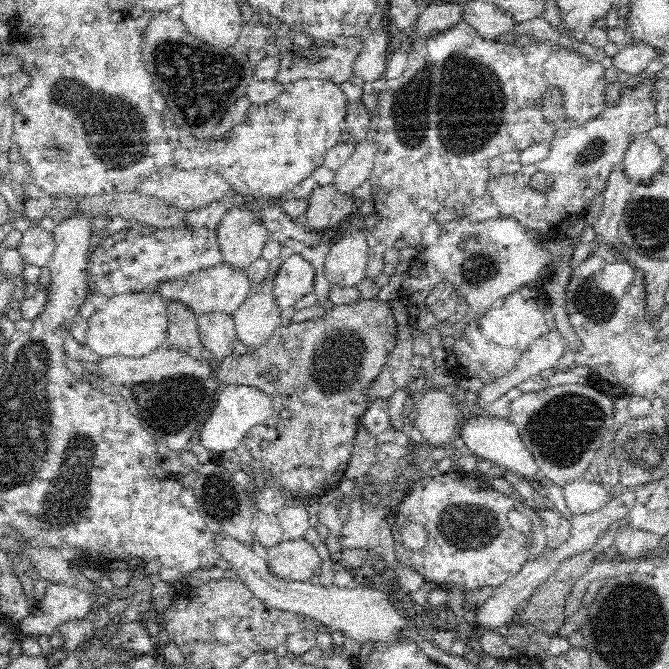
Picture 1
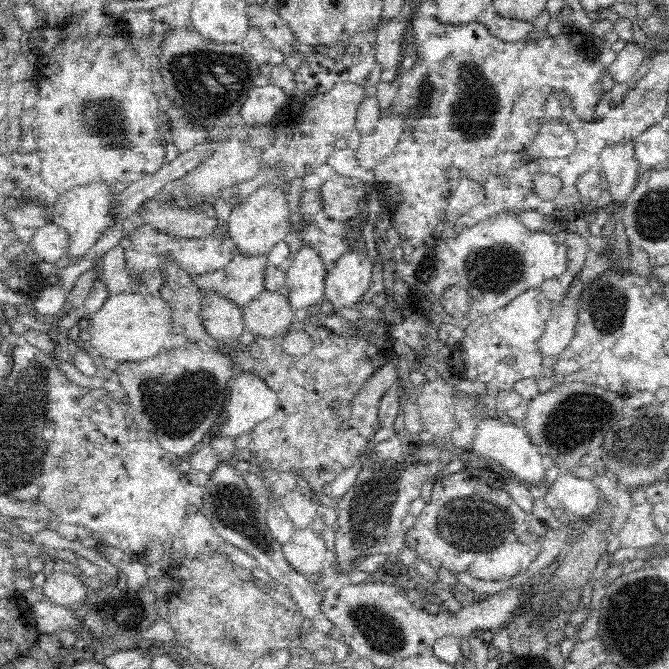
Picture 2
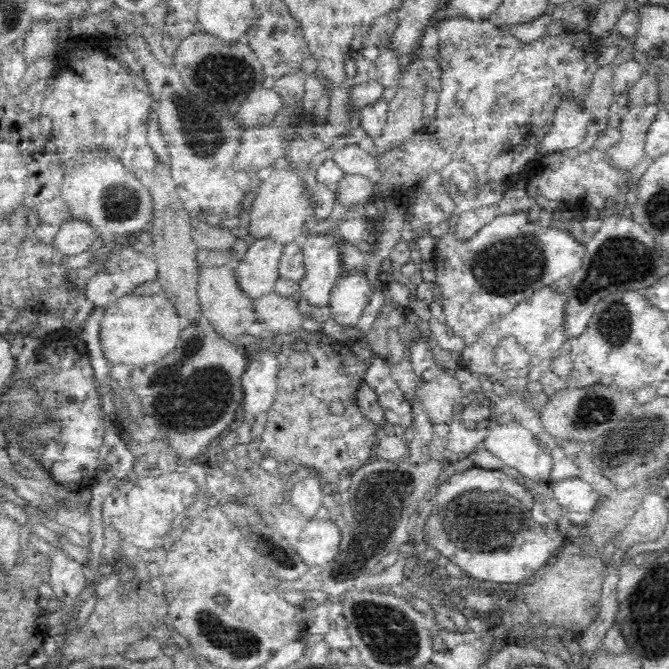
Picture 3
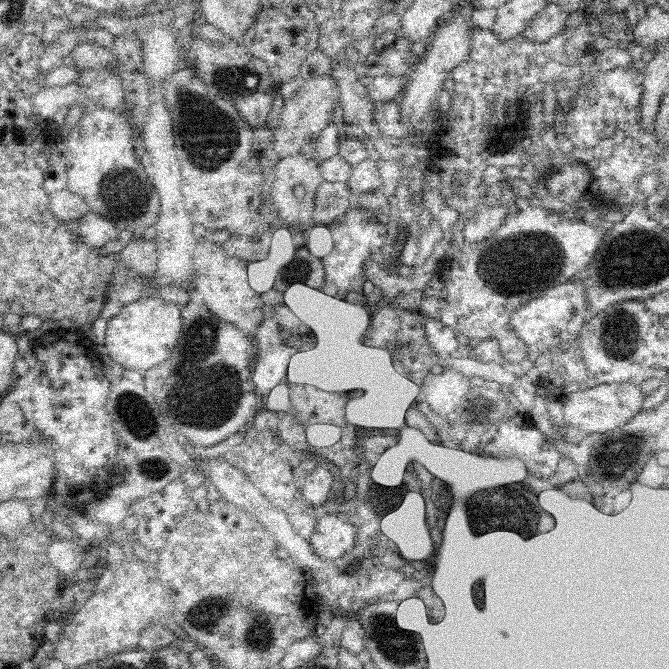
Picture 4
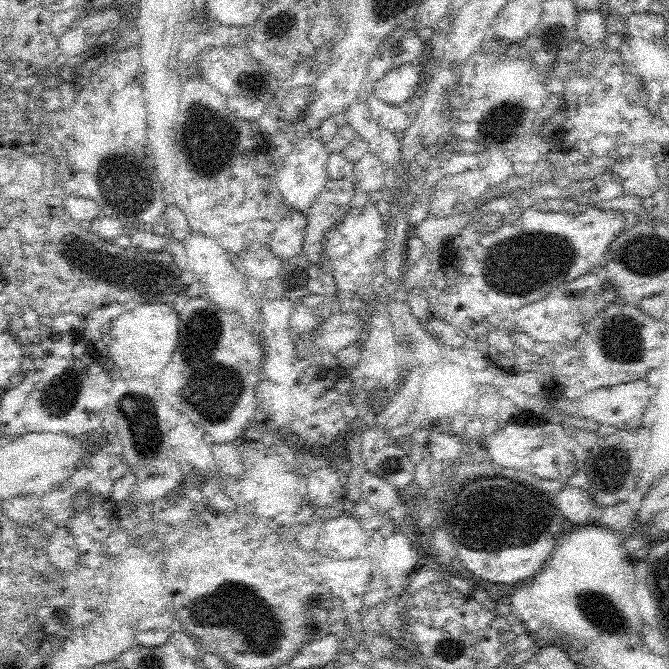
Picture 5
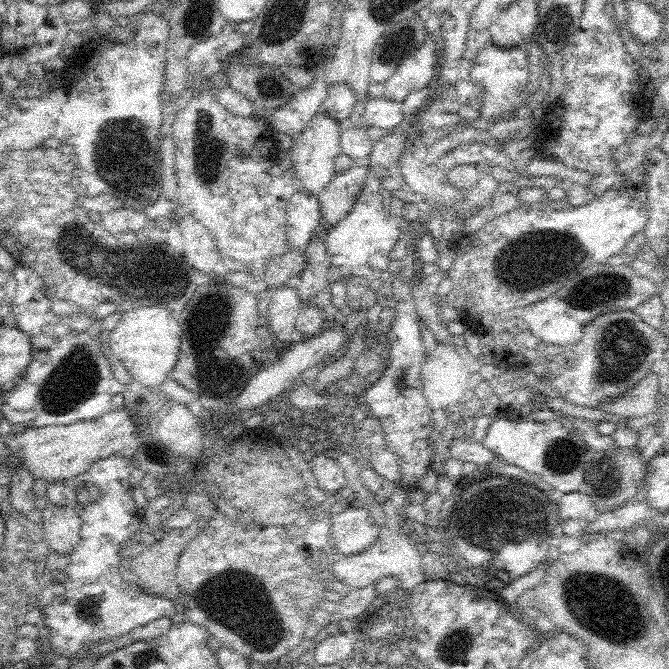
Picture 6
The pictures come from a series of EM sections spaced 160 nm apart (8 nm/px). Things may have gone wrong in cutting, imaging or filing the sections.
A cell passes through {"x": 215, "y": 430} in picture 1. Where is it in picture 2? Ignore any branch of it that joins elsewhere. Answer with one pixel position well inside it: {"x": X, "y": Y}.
{"x": 251, "y": 401}

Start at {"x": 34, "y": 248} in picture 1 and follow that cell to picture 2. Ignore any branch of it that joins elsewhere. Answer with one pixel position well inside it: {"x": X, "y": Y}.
{"x": 52, "y": 242}

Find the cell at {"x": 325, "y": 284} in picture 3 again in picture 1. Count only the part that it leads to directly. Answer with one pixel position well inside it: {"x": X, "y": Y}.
{"x": 296, "y": 278}

